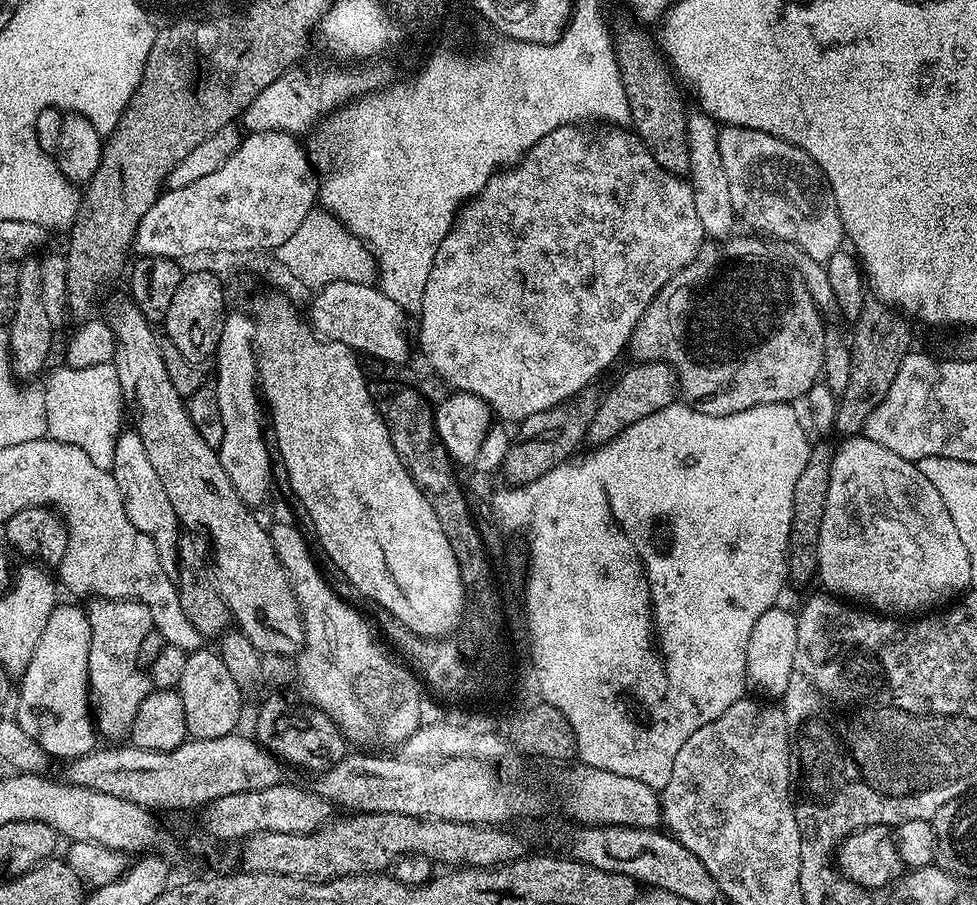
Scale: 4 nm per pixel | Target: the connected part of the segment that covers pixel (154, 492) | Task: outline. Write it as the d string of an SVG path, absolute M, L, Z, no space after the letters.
M135 430L121 431L120 437L116 439L110 471L118 482L118 490L124 495L124 509L130 522L134 522L136 528L142 529L150 537L158 550L162 570L166 570L168 576L175 577L178 549L182 543L182 525L176 517L174 506L170 506L170 498L166 498L162 478L158 478L154 465L146 455L146 446L142 446L142 438Z

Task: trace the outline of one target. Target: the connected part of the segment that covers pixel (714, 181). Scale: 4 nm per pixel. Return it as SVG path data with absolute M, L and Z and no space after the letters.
M692 114L688 117L688 145L690 146L690 166L688 176L694 194L694 207L698 209L698 222L702 222L705 237L723 241L733 235L737 227L738 217L732 209L730 194L726 186L726 172L722 170L722 162L718 154L718 125L711 116Z

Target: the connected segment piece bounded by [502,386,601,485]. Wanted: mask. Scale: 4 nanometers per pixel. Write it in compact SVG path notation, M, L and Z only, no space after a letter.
M592 386L583 388L577 396L571 396L564 403L550 410L538 410L538 414L530 414L530 418L519 421L521 434L532 437L529 440L517 439L508 447L502 472L512 479L509 481L513 485L528 484L532 480L542 478L542 474L554 470L554 466L569 459L580 443L585 443L588 427L600 405L601 393L595 392L594 389Z

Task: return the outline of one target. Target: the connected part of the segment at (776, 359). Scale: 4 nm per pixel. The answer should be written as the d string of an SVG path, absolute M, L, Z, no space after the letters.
M733 235L719 245L720 252L705 251L678 270L658 290L632 331L631 359L660 360L670 365L680 379L683 403L702 414L729 416L763 404L796 402L799 396L807 397L822 376L825 317L814 306L814 298L810 298L810 290L795 267L779 260L763 239L748 236Z

